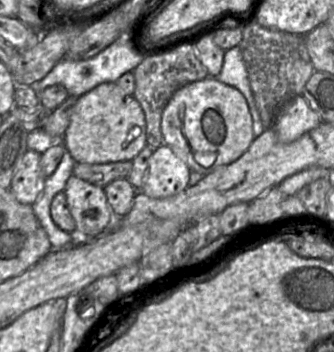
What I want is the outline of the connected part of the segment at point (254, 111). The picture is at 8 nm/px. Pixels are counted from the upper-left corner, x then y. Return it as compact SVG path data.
M239 46L225 51L223 66L220 74L215 77L222 83L238 89L246 99L252 121L254 139L259 137L266 128L262 124L254 95L251 89L248 71Z

